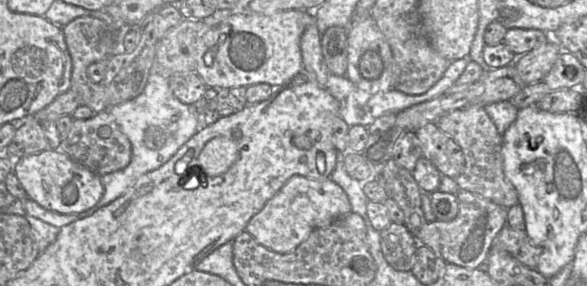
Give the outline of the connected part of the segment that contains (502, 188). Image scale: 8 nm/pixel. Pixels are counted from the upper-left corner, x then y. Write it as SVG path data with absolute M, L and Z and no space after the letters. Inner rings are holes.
M471 104L443 115L435 124L454 140L464 155L464 169L454 179L460 190L479 195L506 209L518 204L517 191L503 171L502 135L484 107Z

